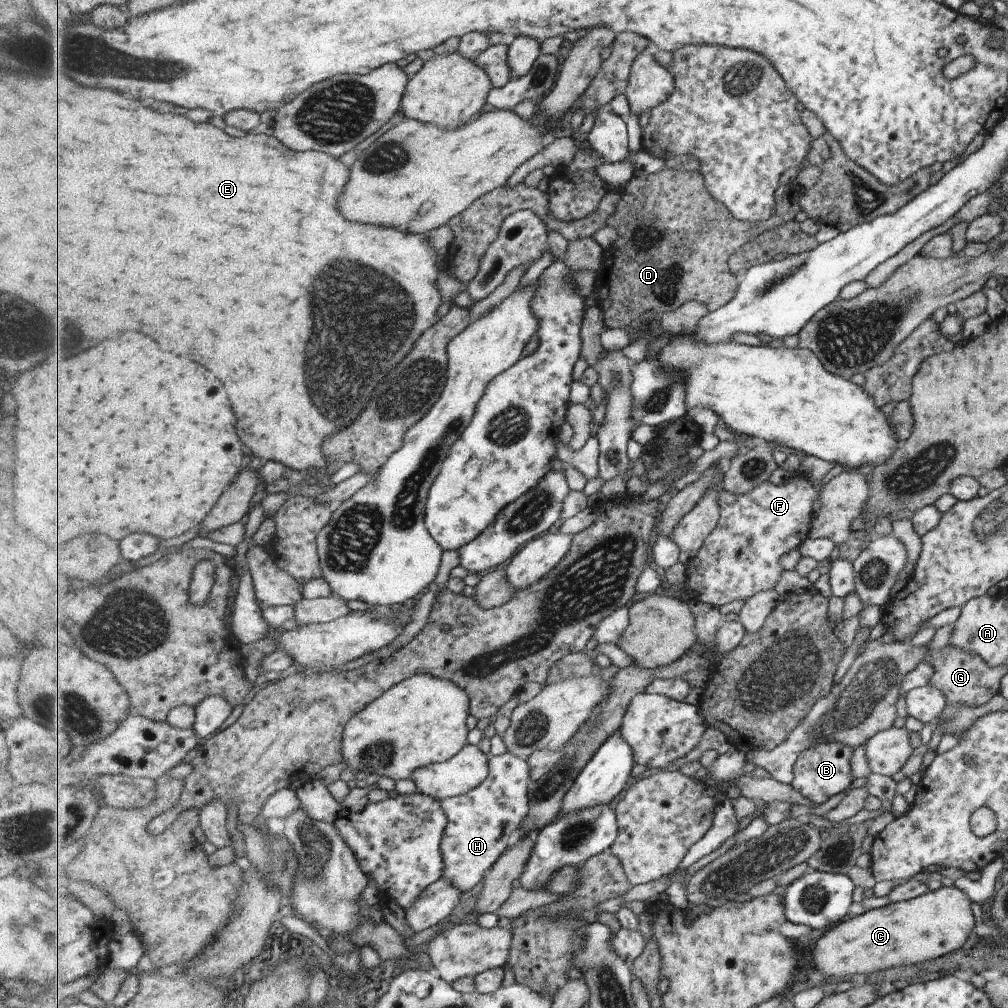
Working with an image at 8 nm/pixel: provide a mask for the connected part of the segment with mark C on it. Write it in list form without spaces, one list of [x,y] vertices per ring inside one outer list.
[[[944,887],[938,890],[928,891],[925,895],[907,900],[898,901],[885,907],[870,909],[869,911],[857,911],[848,920],[836,924],[831,931],[825,932],[816,941],[816,948],[812,950],[812,958],[815,968],[824,979],[833,981],[833,977],[850,976],[908,964],[920,964],[926,960],[940,958],[948,952],[954,952],[962,948],[968,936],[975,927],[974,916],[970,909],[971,900],[959,888]]]

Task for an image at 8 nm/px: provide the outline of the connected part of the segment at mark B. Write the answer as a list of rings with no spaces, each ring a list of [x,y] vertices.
[[[818,741],[813,747],[801,752],[792,785],[802,796],[809,798],[816,805],[824,804],[831,798],[839,799],[843,794],[851,791],[854,775],[850,769],[850,758],[853,748],[840,741]]]

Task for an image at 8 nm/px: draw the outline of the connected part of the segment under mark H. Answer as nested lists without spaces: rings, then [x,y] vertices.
[[[508,751],[504,756],[491,756],[491,775],[474,791],[443,799],[443,805],[448,813],[449,825],[443,838],[443,853],[446,861],[445,876],[458,885],[464,892],[470,892],[496,866],[503,854],[522,838],[520,831],[526,824],[531,813],[531,764],[529,759],[516,756]]]

